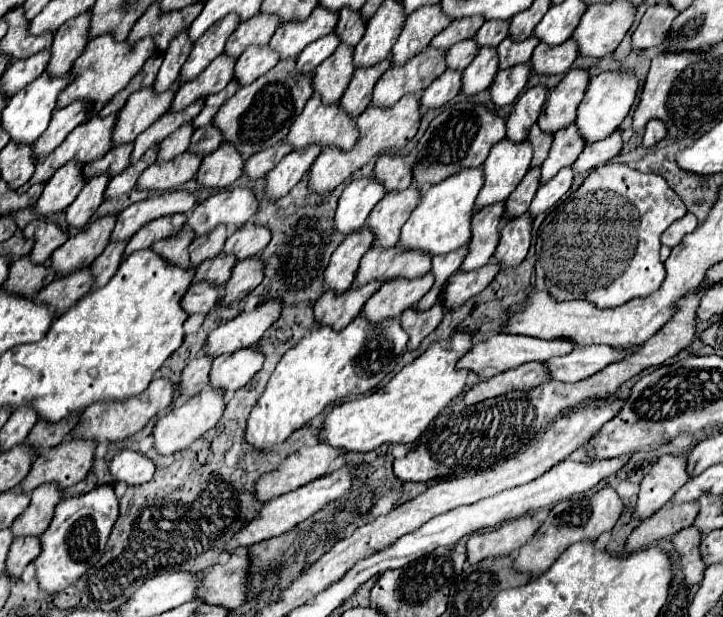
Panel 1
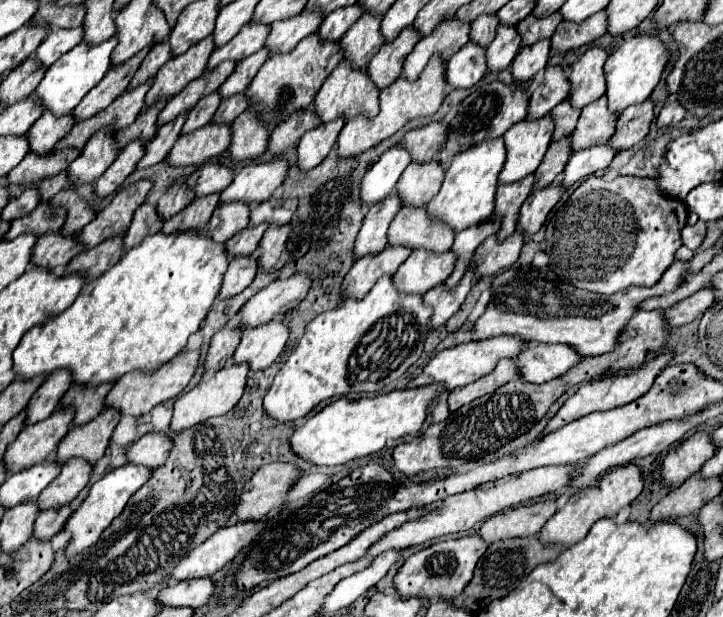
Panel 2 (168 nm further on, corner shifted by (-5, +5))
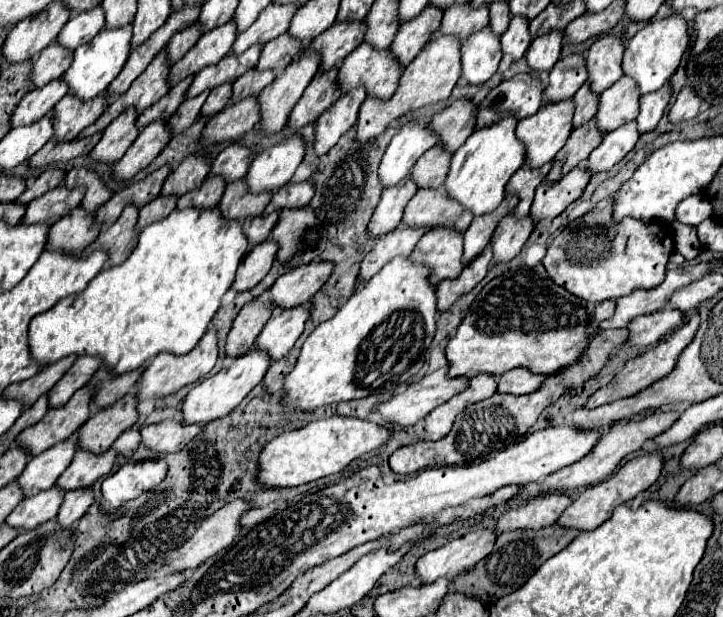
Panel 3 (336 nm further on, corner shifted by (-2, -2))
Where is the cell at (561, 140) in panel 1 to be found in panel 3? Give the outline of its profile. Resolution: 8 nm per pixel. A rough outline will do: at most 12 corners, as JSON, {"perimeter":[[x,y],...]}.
{"perimeter":[[621,77],[601,93],[595,115],[609,133],[639,113],[637,83]]}

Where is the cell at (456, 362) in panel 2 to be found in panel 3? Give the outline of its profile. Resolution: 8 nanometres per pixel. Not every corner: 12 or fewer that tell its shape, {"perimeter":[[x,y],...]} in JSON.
{"perimeter":[[447,365],[377,405],[385,425],[409,427],[467,387]]}

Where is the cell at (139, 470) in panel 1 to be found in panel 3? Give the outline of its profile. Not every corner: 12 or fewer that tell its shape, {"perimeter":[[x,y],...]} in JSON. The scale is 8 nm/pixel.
{"perimeter":[[171,417],[141,427],[143,443],[175,453],[203,431]]}

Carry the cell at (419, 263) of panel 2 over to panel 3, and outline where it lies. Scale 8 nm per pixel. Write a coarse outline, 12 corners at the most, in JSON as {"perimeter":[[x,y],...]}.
{"perimeter":[[427,231],[411,253],[431,267],[431,281],[463,271],[463,235]]}

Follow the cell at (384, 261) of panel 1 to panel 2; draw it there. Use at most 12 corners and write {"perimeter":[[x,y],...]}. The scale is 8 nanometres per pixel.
{"perimeter":[[400,208],[388,244],[444,254],[454,234],[424,208]]}

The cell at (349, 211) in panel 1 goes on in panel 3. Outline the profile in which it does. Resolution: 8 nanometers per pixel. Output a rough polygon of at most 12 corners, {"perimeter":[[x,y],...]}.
{"perimeter":[[419,119],[407,121],[385,149],[381,183],[405,179],[437,143]]}

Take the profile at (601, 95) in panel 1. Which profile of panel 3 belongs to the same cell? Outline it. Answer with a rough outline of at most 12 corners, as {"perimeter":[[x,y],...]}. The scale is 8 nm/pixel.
{"perimeter":[[669,15],[629,41],[625,75],[653,93],[677,71],[687,21]]}

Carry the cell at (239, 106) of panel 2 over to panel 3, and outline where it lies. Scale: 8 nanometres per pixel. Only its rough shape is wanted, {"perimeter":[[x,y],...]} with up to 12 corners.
{"perimeter":[[255,67],[233,83],[235,103],[261,93],[273,79],[275,71],[257,71]]}

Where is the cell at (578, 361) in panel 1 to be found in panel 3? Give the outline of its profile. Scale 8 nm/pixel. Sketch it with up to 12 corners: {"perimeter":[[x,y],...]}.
{"perimeter":[[513,369],[497,377],[497,393],[527,395],[545,375]]}

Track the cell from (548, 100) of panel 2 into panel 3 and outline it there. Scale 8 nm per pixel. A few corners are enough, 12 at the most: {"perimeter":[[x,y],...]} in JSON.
{"perimeter":[[585,55],[555,63],[545,89],[547,101],[563,101],[589,79]]}

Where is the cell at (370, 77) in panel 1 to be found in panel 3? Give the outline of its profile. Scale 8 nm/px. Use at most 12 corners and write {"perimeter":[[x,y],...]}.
{"perimeter":[[443,9],[401,23],[391,51],[409,65],[439,29]]}

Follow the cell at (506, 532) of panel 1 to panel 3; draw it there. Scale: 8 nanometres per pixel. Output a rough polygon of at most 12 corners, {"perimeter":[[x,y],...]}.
{"perimeter":[[545,493],[505,511],[497,533],[553,525],[569,493]]}

